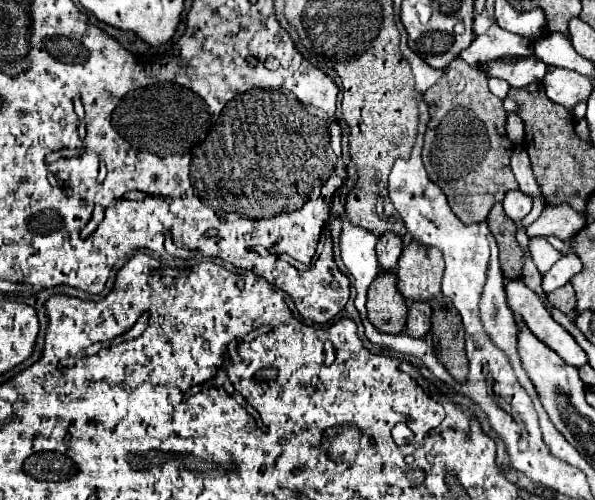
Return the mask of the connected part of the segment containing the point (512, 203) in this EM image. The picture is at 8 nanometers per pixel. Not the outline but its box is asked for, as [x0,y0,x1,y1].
[502,190,534,222]

